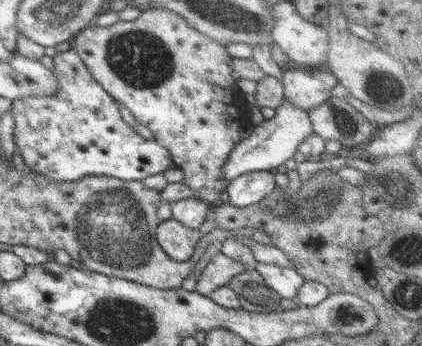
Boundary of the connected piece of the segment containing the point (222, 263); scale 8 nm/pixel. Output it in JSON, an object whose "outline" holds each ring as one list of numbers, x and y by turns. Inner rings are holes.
{"outline":[[221,252,211,255,201,274,197,276,193,292,207,296,213,289,226,285,231,277,243,273,248,268,241,261,233,261,233,259,225,257,225,254]]}

